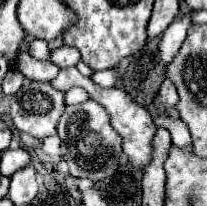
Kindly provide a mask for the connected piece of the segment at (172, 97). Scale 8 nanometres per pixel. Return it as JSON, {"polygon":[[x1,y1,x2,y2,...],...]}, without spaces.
{"polygon":[[167,77,159,91,158,95,156,95,156,101,158,101,158,107,160,109,172,109,172,107,176,107,176,103,178,103,178,93,176,93,176,87,172,85,172,81]]}

